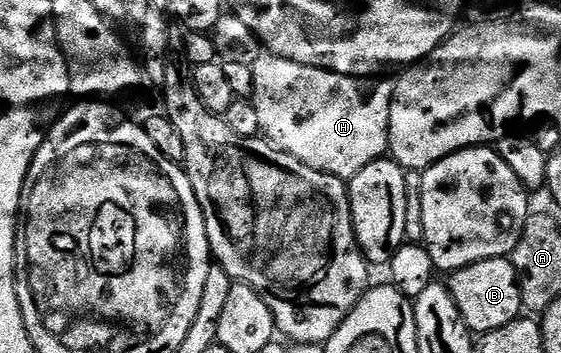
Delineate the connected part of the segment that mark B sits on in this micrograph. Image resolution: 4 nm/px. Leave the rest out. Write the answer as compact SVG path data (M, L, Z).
M510 257L490 258L481 260L477 264L469 264L465 268L454 271L448 278L451 279L446 279L447 291L453 296L472 335L482 336L505 328L524 313L519 277Z

